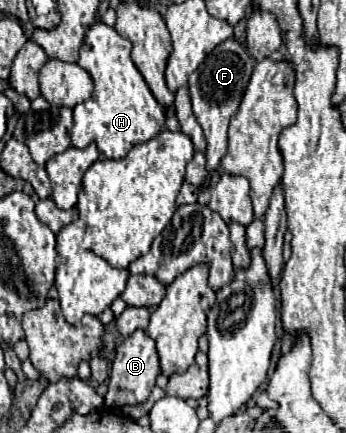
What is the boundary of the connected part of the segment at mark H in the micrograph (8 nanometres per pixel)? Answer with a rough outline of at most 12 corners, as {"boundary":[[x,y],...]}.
{"boundary":[[103,21],[77,65],[95,89],[73,109],[73,147],[107,159],[153,139],[163,107]]}

